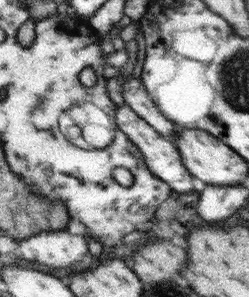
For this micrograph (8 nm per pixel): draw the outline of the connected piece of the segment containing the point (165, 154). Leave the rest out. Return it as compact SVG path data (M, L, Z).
M124 104L116 107L116 113L112 119L117 127L128 136L128 140L138 146L138 150L144 154L146 165L162 181L165 181L176 193L190 193L194 190L193 175L182 162L180 150L174 145L174 141L158 133L149 123L146 123L130 106Z

